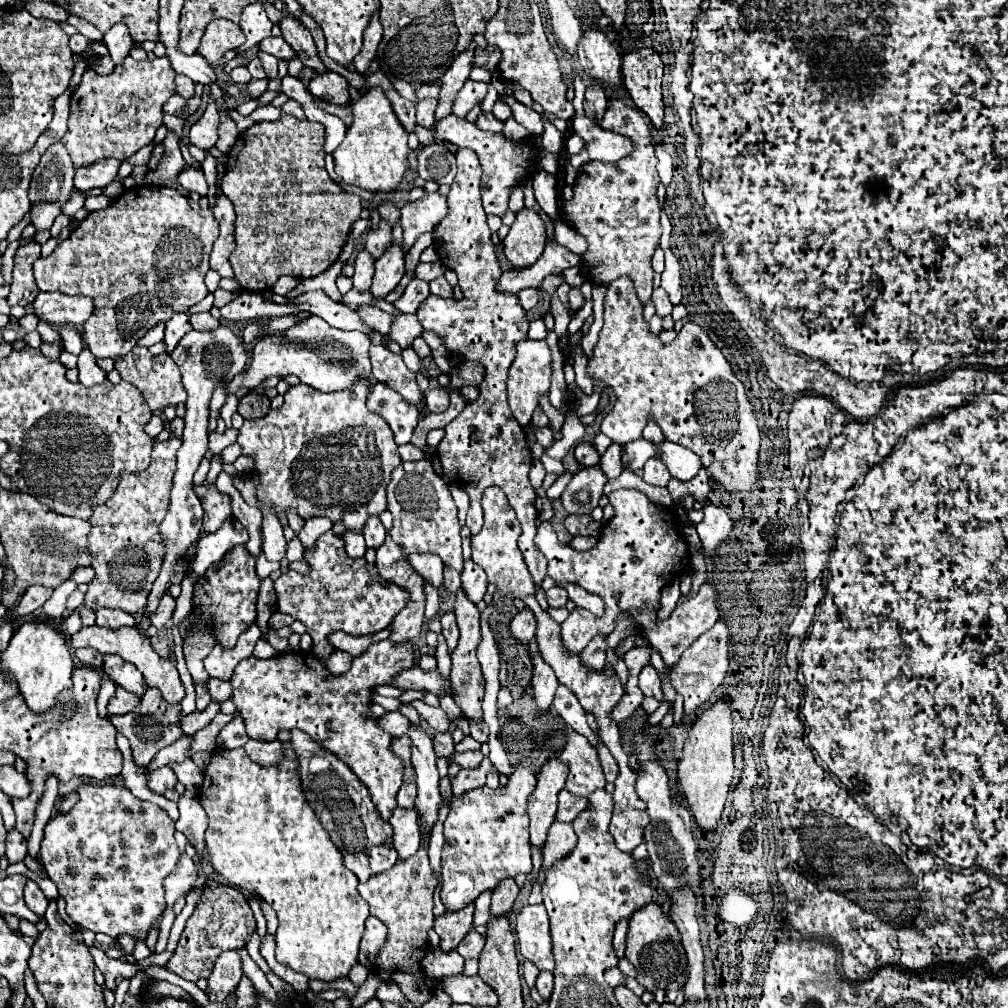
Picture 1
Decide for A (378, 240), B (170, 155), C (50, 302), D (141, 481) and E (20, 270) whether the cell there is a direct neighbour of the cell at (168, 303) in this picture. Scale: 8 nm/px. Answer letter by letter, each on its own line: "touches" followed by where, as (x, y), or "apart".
A: apart
B: touches (154, 184)
C: touches (75, 294)
D: apart
E: touches (33, 274)

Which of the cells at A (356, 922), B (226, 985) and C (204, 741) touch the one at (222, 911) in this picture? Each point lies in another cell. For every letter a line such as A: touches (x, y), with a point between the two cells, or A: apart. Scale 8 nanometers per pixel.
A: touches (237, 887)
B: touches (218, 957)
C: apart

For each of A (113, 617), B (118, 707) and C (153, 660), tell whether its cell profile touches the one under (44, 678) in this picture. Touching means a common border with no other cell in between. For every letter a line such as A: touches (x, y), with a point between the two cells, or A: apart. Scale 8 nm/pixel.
A: apart
B: apart
C: touches (69, 644)

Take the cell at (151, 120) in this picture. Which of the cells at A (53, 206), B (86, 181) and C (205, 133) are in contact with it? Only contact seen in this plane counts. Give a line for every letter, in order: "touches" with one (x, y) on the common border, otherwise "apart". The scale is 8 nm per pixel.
A: touches (68, 154)
B: touches (97, 161)
C: apart

